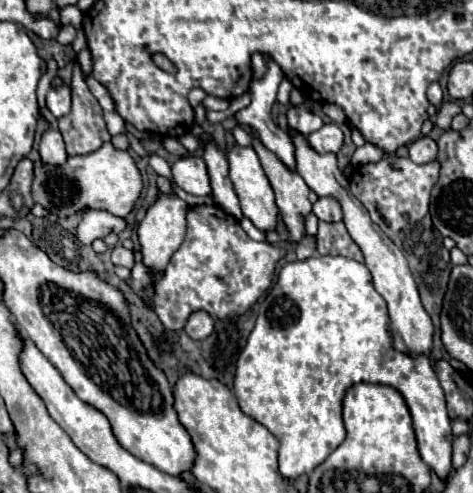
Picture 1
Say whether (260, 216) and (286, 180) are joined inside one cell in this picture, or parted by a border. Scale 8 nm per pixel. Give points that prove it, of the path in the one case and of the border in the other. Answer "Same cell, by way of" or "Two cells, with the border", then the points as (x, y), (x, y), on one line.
Two cells, with the border (251, 146), (256, 150), (266, 177), (270, 181), (279, 213)

